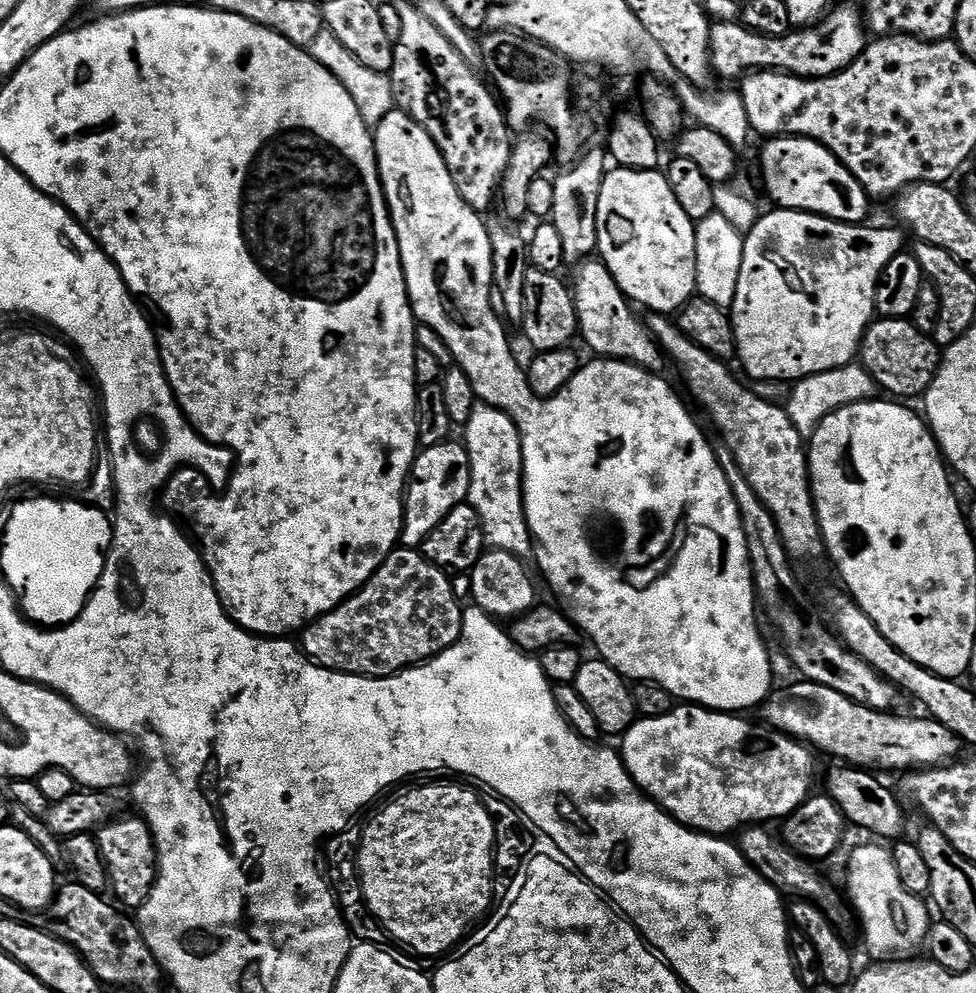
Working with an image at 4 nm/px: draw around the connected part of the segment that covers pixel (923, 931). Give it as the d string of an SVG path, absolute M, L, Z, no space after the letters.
M883 843L864 844L852 852L848 860L848 888L846 896L858 917L858 924L864 927L864 944L868 947L869 961L876 964L893 964L896 960L911 960L916 952L925 947L928 939L930 919L929 905L921 897L910 894L902 886L902 878L898 878L898 870L894 870L892 853Z

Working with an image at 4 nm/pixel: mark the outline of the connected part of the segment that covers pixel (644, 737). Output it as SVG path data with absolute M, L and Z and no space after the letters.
M684 702L673 708L670 714L646 716L637 719L635 723L631 724L619 741L621 744L618 744L618 751L624 758L624 765L630 774L630 778L639 786L640 791L643 792L649 800L654 801L659 808L663 808L664 811L669 812L678 823L685 824L685 826L692 828L695 832L707 832L710 836L724 838L732 834L728 832L736 834L749 826L760 826L768 822L764 820L783 821L789 817L792 812L796 812L803 806L805 800L813 791L813 789L811 789L812 775L816 772L816 760L812 757L812 755L814 755L813 749L807 744L796 740L794 737L778 731L778 729L767 727L760 722L751 724L750 721L744 719L748 718L731 712L714 712L710 708L701 708L698 704Z

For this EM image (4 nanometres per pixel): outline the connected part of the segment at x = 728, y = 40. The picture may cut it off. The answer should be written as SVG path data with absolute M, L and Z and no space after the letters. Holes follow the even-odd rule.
M833 7L815 26L804 26L792 30L787 36L766 36L745 27L743 23L712 24L710 46L715 71L728 80L739 81L754 72L788 72L792 76L805 76L817 80L832 76L843 68L849 68L864 53L866 20L856 8ZM864 27L864 28L863 28Z

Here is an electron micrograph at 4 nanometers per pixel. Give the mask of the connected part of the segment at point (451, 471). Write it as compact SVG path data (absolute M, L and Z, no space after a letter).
M445 442L423 449L412 463L404 501L404 533L400 544L419 549L436 527L460 504L465 503L470 490L471 462L463 443Z

